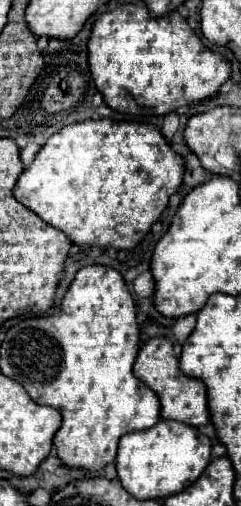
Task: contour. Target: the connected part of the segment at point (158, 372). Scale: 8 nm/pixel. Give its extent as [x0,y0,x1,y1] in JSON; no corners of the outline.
[133,336,211,428]

